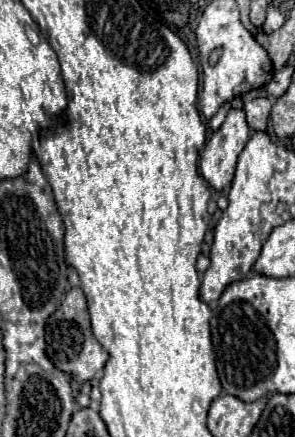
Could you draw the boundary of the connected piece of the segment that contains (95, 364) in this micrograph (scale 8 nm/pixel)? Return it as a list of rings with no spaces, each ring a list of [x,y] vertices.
[[[71,288],[65,294],[65,300],[61,302],[61,306],[49,316],[47,326],[45,326],[45,342],[47,342],[47,356],[51,358],[51,362],[61,372],[69,374],[75,382],[91,380],[99,370],[103,370],[109,358],[109,354],[91,334],[87,302],[85,302],[85,294],[81,288]]]

